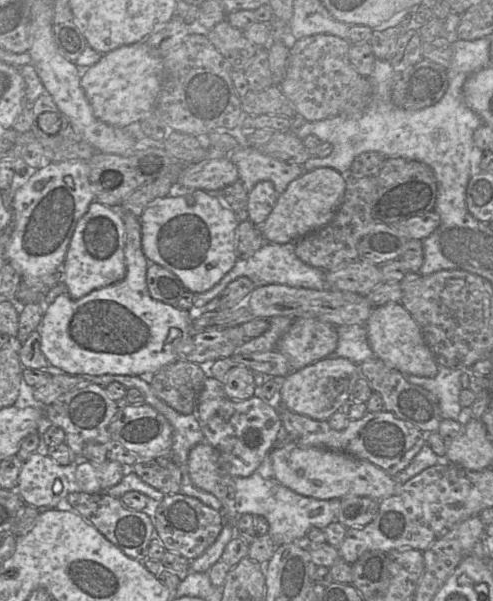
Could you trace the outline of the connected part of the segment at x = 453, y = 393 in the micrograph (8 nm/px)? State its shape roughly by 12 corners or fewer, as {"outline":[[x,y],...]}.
{"outline":[[439,364],[435,377],[402,375],[437,397],[442,419],[462,409],[460,377],[468,369]]}

